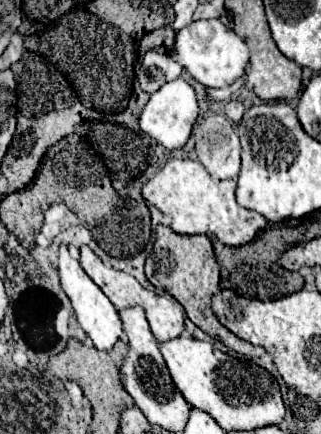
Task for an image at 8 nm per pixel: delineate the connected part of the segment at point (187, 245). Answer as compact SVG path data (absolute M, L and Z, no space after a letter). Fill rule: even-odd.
M156 226L155 242L153 244L152 254L146 260L146 278L150 280L150 284L154 284L156 288L162 288L166 292L170 292L186 310L188 318L202 328L206 334L210 334L212 338L218 338L224 346L252 358L252 356L262 356L264 348L254 346L238 336L234 336L228 328L224 328L218 318L212 312L210 306L210 298L220 292L220 268L216 264L214 252L212 252L212 244L208 240L208 236L182 236L176 234L170 226Z

